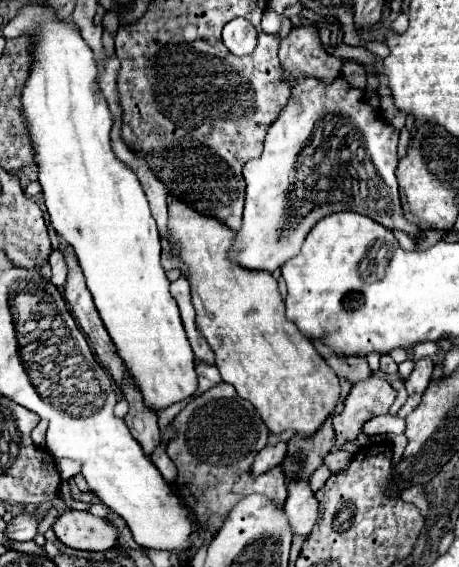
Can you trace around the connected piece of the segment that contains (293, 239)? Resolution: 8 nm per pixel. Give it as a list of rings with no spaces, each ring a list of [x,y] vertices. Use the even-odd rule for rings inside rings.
[[[299,76],[293,84],[289,102],[267,128],[263,154],[245,164],[243,176],[247,182],[247,198],[243,228],[237,232],[231,258],[249,270],[273,272],[299,252],[305,236],[321,218],[343,210],[359,212],[389,230],[401,230],[409,238],[419,240],[423,236],[423,228],[405,218],[399,202],[395,178],[395,164],[399,160],[397,142],[399,130],[367,102],[367,94],[363,90],[349,86],[341,76],[331,84]]]

